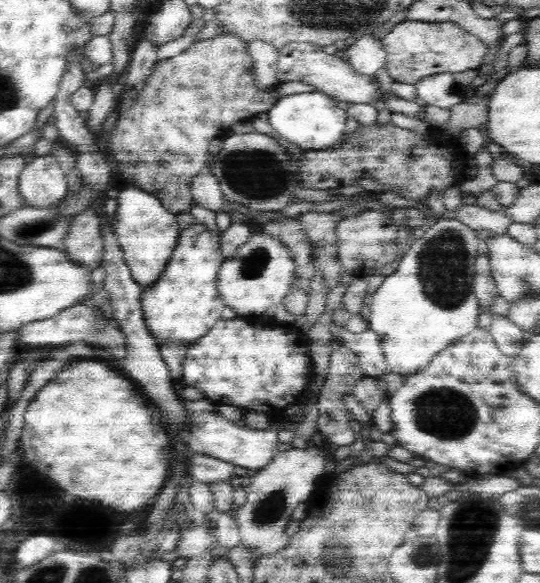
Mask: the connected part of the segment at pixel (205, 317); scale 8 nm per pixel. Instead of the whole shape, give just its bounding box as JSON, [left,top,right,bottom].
[141,223,224,346]

